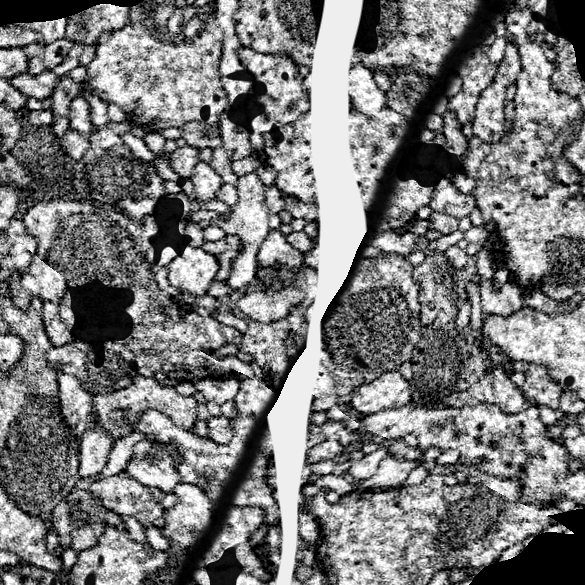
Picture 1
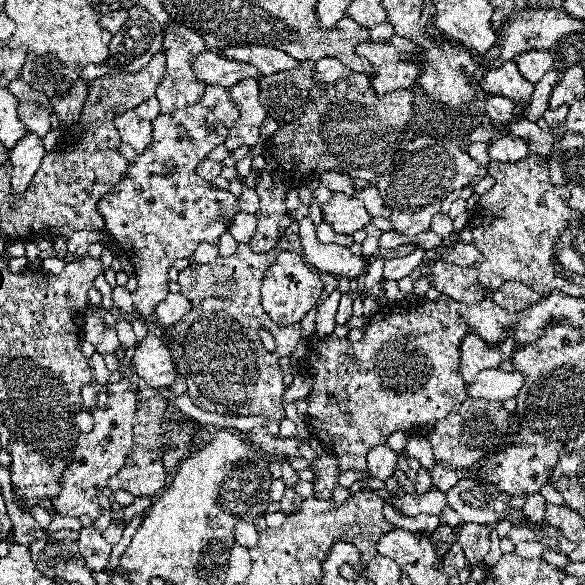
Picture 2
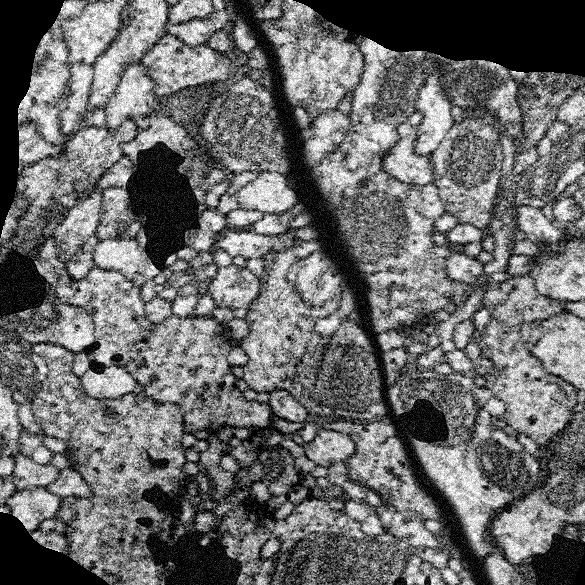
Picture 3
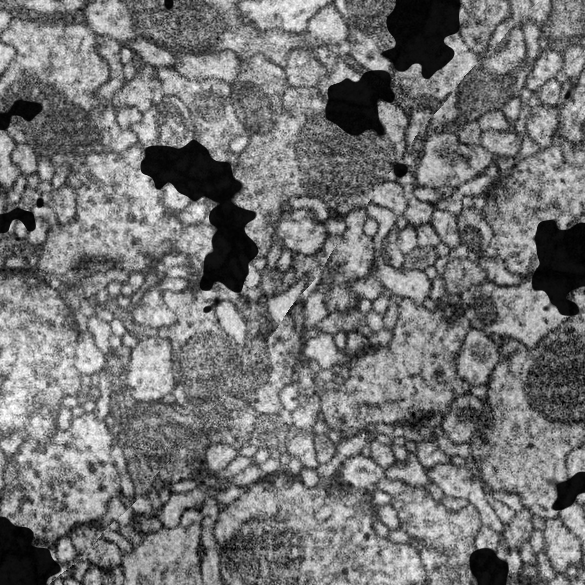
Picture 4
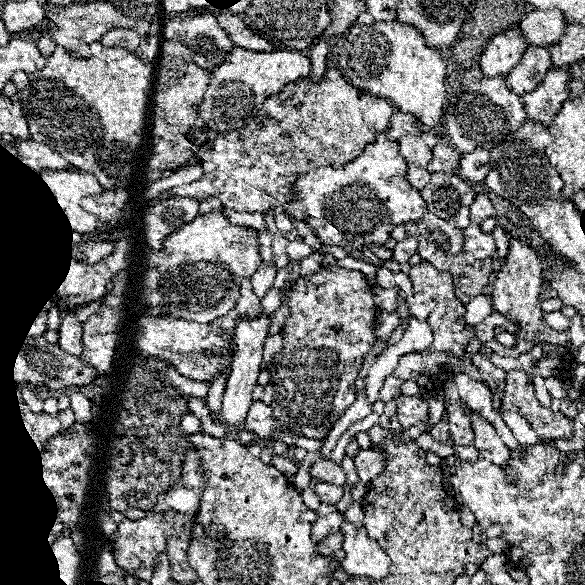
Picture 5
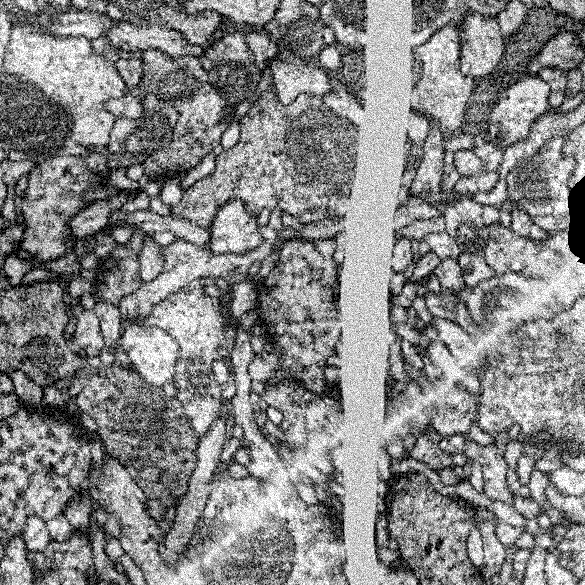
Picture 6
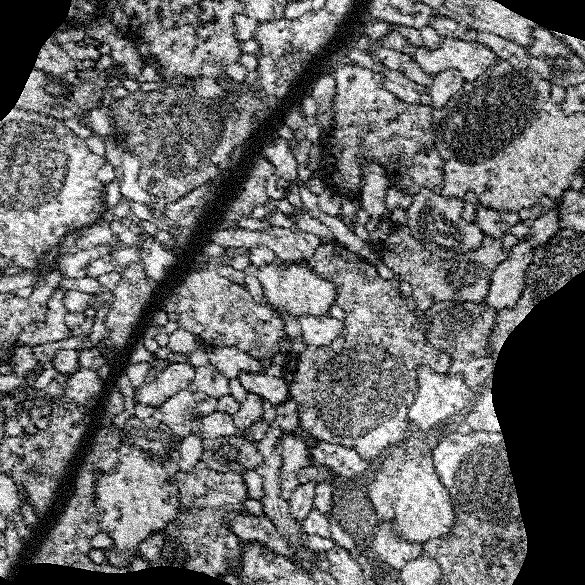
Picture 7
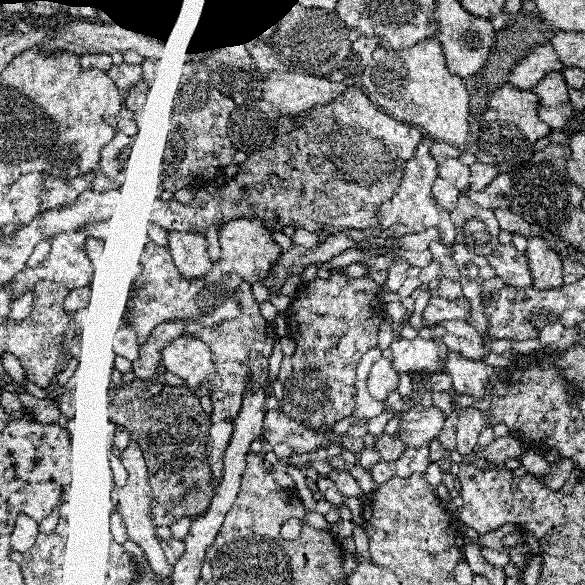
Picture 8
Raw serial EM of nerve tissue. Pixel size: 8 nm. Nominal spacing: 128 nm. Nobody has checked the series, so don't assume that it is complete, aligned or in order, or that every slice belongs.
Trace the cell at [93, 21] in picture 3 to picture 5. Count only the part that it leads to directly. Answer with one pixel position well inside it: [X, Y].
[413, 76]

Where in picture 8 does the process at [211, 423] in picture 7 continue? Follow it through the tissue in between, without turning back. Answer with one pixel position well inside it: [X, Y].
[449, 289]

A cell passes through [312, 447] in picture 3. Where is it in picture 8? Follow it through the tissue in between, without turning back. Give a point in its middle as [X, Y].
[191, 359]

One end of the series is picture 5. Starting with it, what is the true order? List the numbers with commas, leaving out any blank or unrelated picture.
5, 8, 6, 7, 4, 1, 2, 3

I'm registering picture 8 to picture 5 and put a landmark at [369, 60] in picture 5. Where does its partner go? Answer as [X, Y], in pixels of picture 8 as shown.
[391, 85]

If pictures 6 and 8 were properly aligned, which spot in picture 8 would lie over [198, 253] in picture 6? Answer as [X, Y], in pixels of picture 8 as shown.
[234, 266]

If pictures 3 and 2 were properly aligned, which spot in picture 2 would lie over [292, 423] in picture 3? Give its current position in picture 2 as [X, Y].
[159, 324]

